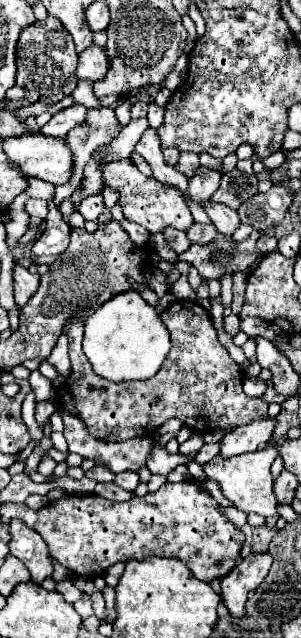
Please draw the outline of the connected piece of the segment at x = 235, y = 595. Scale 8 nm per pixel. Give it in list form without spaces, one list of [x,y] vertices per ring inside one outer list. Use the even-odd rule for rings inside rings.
[[[268,552],[250,554],[244,558],[242,564],[232,568],[222,578],[222,600],[226,602],[226,608],[234,616],[244,614],[244,602],[248,592],[256,590],[258,584],[268,576],[272,562],[274,558]]]

